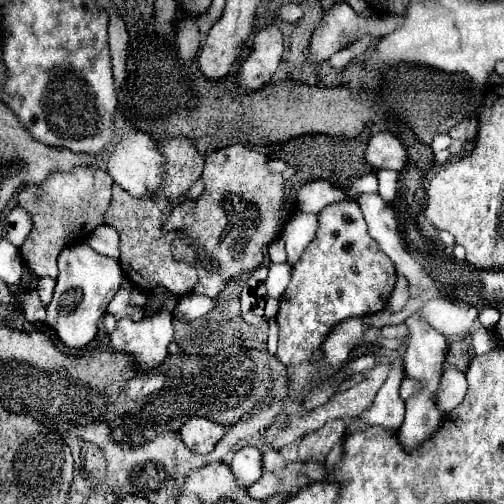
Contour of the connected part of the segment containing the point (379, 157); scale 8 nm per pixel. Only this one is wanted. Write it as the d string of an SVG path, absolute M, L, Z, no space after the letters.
M378 132L366 148L366 164L374 170L402 170L406 166L406 150L390 132Z

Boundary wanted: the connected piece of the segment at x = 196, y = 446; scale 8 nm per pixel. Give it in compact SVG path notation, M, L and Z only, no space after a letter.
M192 418L184 424L184 428L180 428L180 438L184 444L188 444L188 448L196 454L210 454L214 450L214 446L222 440L224 426L212 422L212 420L204 420L204 418Z

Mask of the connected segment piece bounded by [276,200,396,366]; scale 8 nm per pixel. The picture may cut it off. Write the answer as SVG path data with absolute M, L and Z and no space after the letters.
M354 200L336 202L336 204L326 206L318 214L316 238L308 244L308 248L304 250L300 260L292 266L292 280L290 280L290 284L288 284L284 296L282 296L280 310L276 314L276 322L278 322L278 328L280 328L276 358L286 366L308 360L312 356L312 352L316 348L320 348L320 344L324 342L328 332L336 324L340 324L342 320L362 318L362 316L382 312L390 302L390 294L394 290L394 284L396 284L394 264L380 250L376 240L372 240L368 236L366 222L362 218L360 206Z

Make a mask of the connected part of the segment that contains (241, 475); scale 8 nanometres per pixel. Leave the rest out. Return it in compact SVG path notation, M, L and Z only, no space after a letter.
M246 446L240 448L232 462L230 462L230 470L238 482L240 488L248 488L250 484L254 484L260 476L262 476L262 464L260 464L260 450Z

